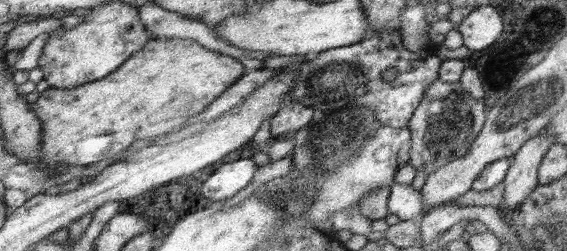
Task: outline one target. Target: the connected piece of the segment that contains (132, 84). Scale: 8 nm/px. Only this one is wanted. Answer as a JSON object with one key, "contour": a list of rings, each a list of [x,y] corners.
{"contour":[[[154,38],[136,55],[131,56],[116,72],[75,89],[48,88],[31,104],[44,125],[39,160],[43,164],[91,165],[122,153],[136,141],[153,139],[165,133],[178,132],[192,117],[211,107],[213,101],[247,71],[233,56],[205,49],[200,42],[183,38]]]}

